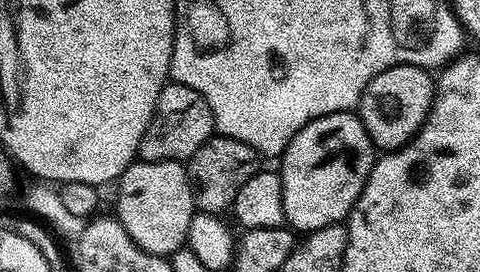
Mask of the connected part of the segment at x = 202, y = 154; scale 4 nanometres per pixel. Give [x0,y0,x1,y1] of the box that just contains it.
[188,135,264,214]

